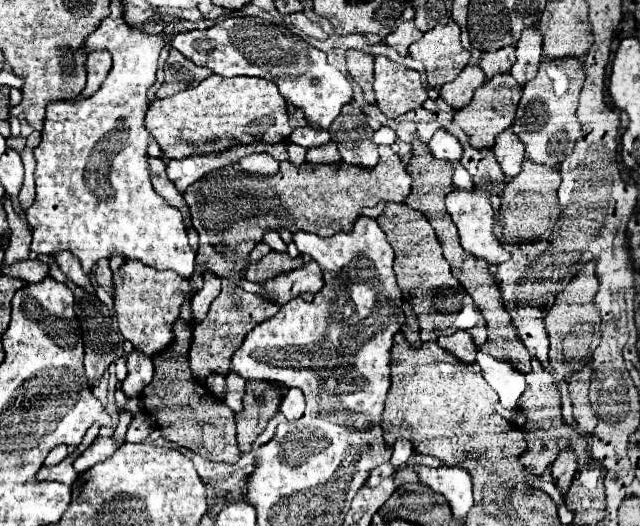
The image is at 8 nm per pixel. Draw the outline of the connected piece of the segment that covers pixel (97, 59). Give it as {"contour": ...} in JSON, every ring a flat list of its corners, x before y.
{"contour":[[91,51,87,57,87,87,81,93,83,97,91,97,105,81,107,73,111,71,113,59,107,51]]}

